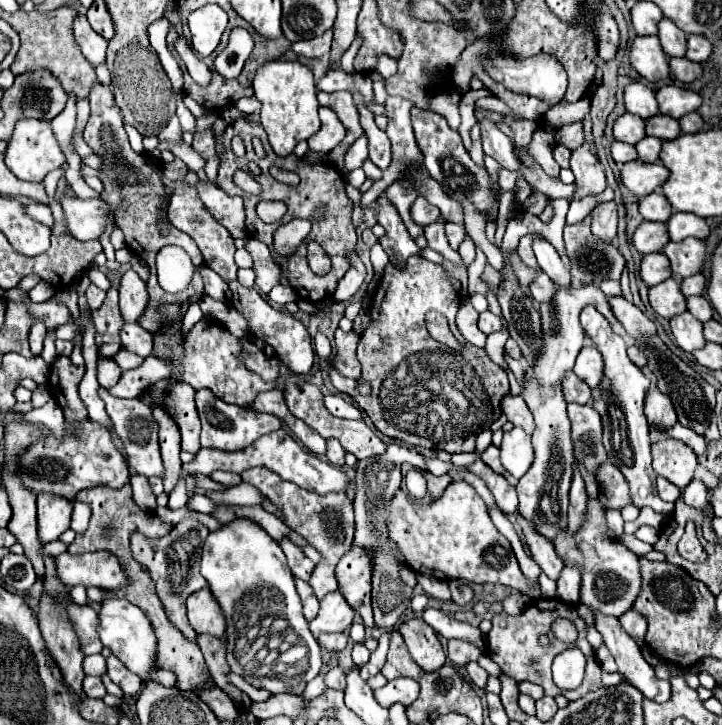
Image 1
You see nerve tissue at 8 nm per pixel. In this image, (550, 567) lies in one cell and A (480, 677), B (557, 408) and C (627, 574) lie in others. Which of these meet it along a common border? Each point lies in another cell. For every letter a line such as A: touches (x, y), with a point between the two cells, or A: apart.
A: apart
B: touches (534, 526)
C: touches (557, 554)

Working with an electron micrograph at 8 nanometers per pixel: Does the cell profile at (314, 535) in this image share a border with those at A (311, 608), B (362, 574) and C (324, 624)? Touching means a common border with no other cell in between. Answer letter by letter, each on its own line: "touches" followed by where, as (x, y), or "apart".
A: touches (313, 591)
B: touches (335, 567)
C: touches (327, 593)

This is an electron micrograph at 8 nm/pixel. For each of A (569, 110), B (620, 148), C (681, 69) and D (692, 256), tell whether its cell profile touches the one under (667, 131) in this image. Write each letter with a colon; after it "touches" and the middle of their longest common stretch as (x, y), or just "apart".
A: apart
B: apart
C: apart
D: apart

